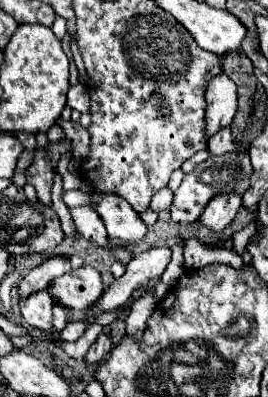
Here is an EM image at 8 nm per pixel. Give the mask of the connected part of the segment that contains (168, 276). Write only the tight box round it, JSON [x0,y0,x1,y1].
[161,243,185,286]

